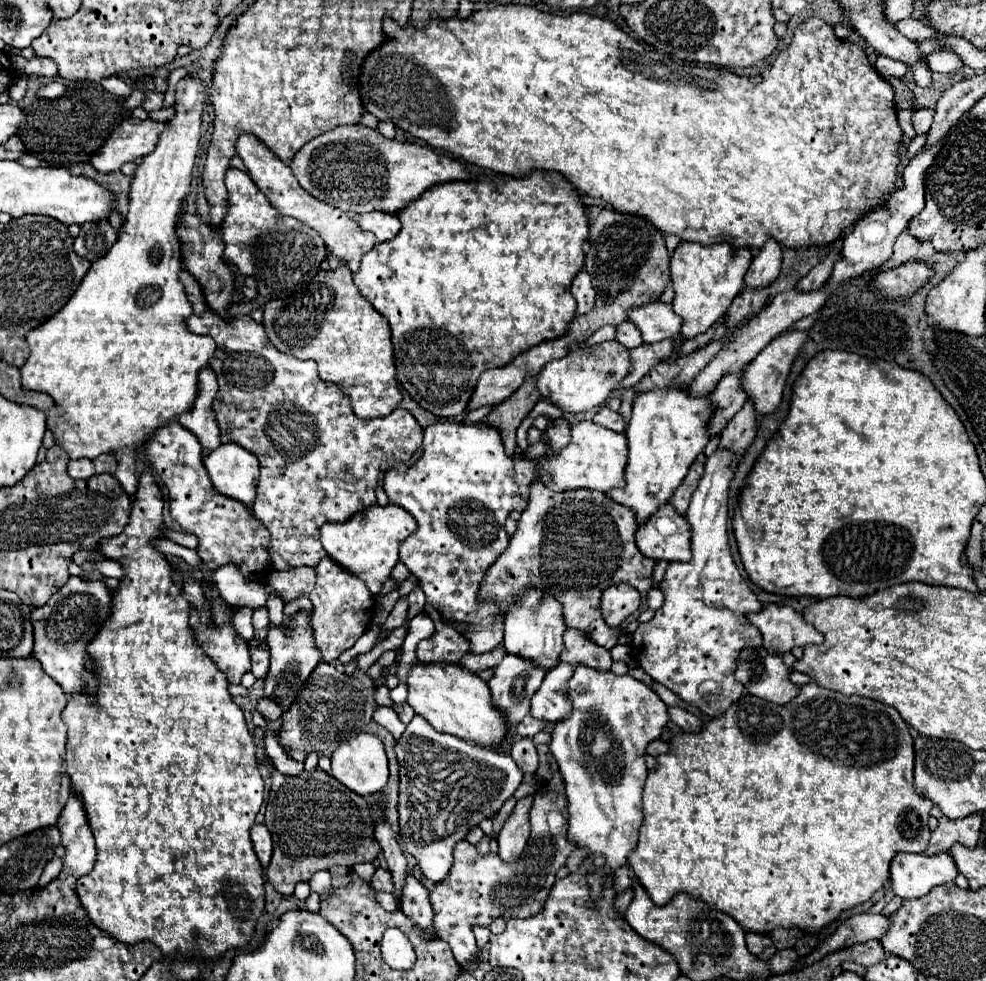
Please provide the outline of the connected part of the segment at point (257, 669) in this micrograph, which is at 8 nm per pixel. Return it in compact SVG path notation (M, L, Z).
M258 648L258 650L254 650L252 652L252 674L256 676L256 678L266 678L266 674L268 674L268 664L270 664L270 652L268 650L262 650L262 648Z

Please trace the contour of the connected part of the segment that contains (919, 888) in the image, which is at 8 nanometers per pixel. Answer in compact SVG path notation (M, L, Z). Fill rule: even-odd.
M898 852L890 864L890 876L896 896L908 900L928 894L934 886L954 882L958 868L950 852L936 856Z

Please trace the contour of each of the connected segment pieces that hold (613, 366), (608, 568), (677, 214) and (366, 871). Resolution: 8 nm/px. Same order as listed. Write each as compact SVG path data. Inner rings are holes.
M610 340L598 346L570 352L560 360L548 362L538 374L538 388L544 398L550 398L564 412L586 412L606 402L606 398L630 374L630 366L630 348L624 348L620 342Z
M536 478L530 484L528 508L522 512L518 528L514 536L510 536L508 548L492 564L492 568L488 568L482 580L480 596L496 600L500 604L500 610L506 612L522 588L540 586L560 590L560 594L554 596L564 604L566 626L588 632L594 642L610 650L612 646L616 646L620 630L610 628L602 618L602 592L618 582L632 584L642 594L640 610L644 612L646 594L652 586L652 568L656 562L640 554L640 550L636 548L636 528L638 522L632 508L616 504L612 498L608 498L608 494L590 488L554 492L540 478ZM560 502L590 502L600 510L578 510L578 504Z
M494 4L482 10L476 10L470 18L462 20L456 16L440 20L432 16L426 28L416 28L412 24L400 28L392 16L384 16L384 42L366 56L358 86L362 96L362 108L374 114L382 122L394 122L396 126L410 132L412 136L424 140L432 148L440 148L456 158L462 158L470 164L490 168L494 172L524 176L532 168L556 170L564 178L588 196L602 198L608 206L618 212L640 214L648 218L664 234L678 234L682 240L690 242L732 242L734 248L748 246L760 248L772 236L782 246L800 248L814 244L828 244L836 240L846 226L850 226L866 208L878 206L890 192L902 186L902 180L896 172L898 166L898 146L902 140L902 128L894 110L894 92L888 82L880 78L874 66L870 66L866 52L850 42L844 42L834 36L832 26L824 24L818 18L810 18L800 24L794 32L792 44L778 54L770 72L762 74L760 84L752 84L748 78L738 76L728 70L712 70L700 66L682 66L672 60L656 60L650 52L642 48L632 36L624 34L616 24L590 16L584 12L572 12L568 16L542 12L536 6L520 4Z
M373 863L356 864L352 869L360 878L371 884L372 876L376 871L376 867L373 865Z

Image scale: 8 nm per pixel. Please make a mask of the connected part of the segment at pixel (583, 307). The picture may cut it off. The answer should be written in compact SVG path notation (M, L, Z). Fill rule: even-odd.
M580 270L580 274L576 274L570 286L570 292L578 302L578 314L586 314L594 308L596 290L592 288L592 276L586 270Z

